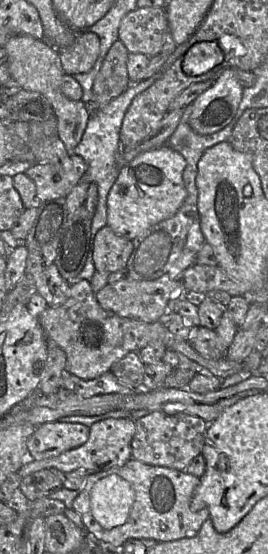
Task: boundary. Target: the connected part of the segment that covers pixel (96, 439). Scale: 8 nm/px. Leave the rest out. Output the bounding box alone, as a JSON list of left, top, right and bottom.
[18,418,135,478]

